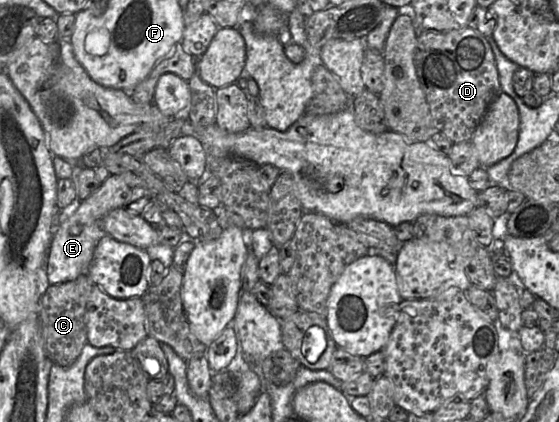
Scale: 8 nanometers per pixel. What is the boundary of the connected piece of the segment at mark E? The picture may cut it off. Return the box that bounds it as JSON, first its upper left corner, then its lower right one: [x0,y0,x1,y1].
[47,174,131,285]

